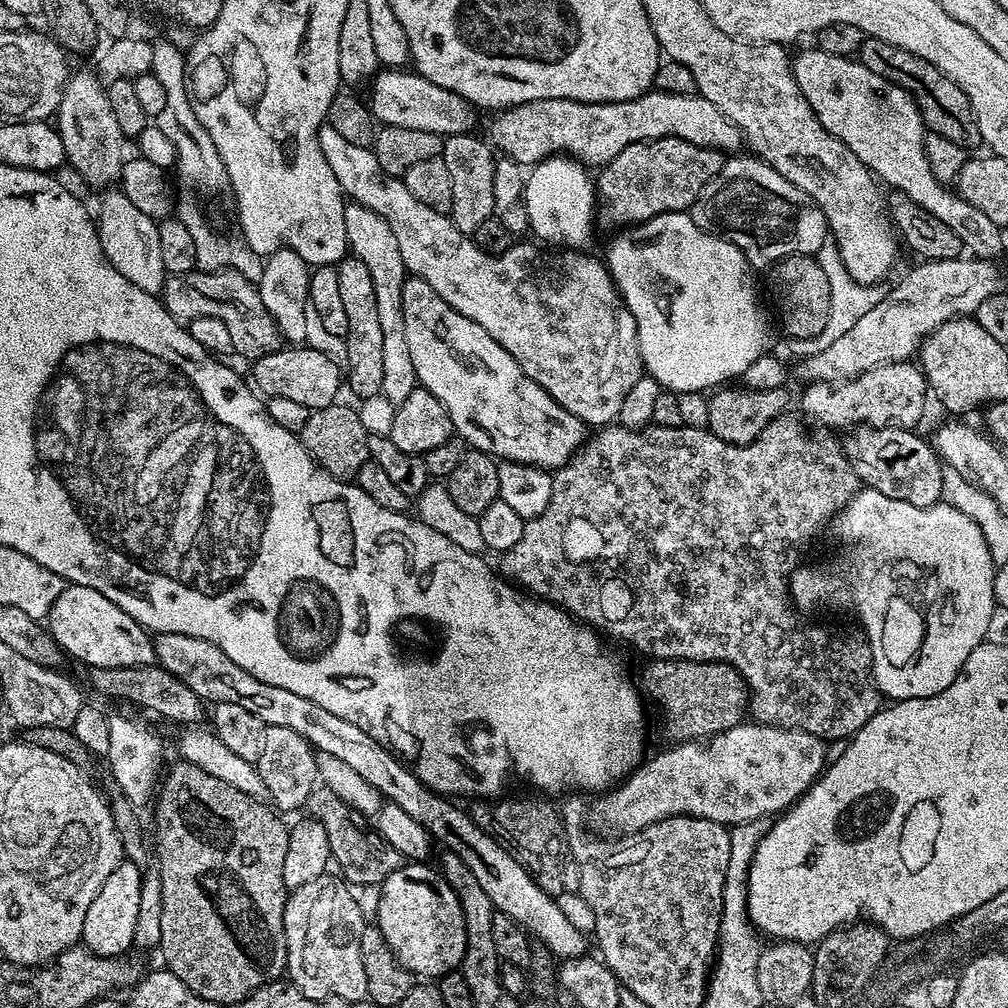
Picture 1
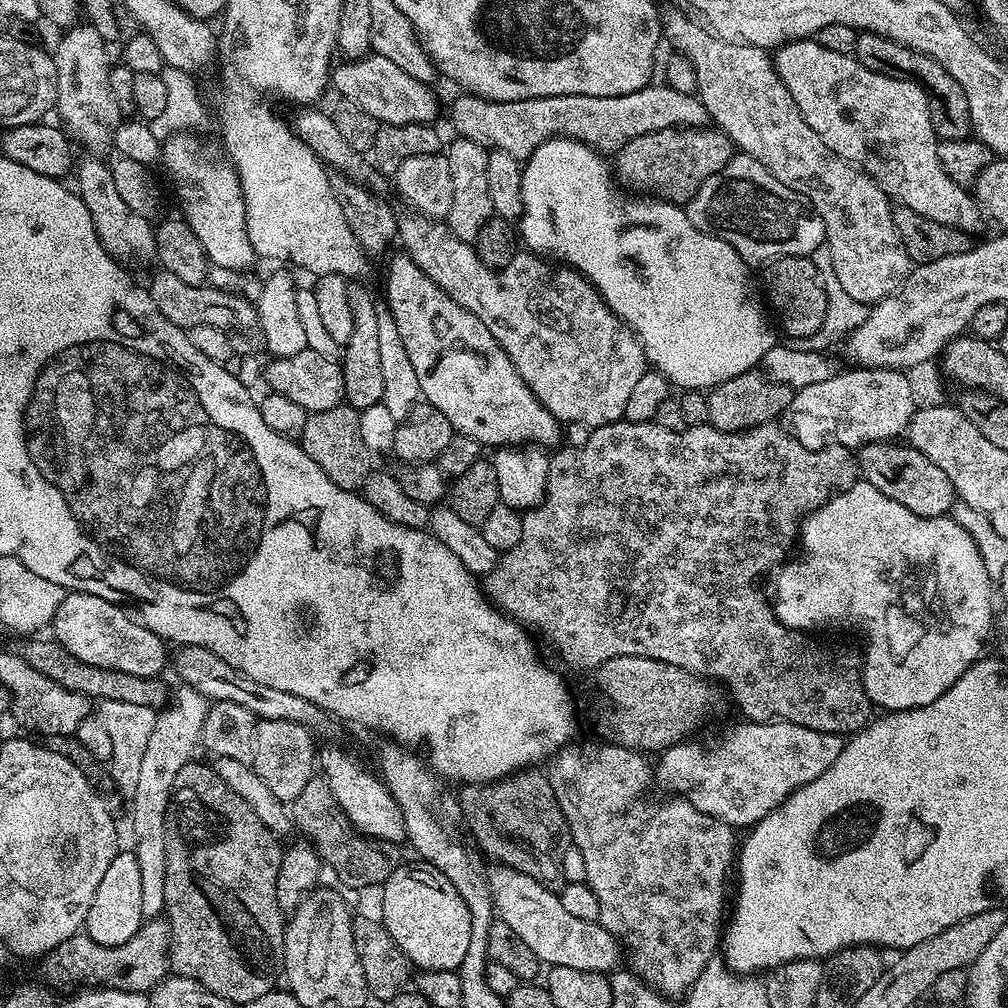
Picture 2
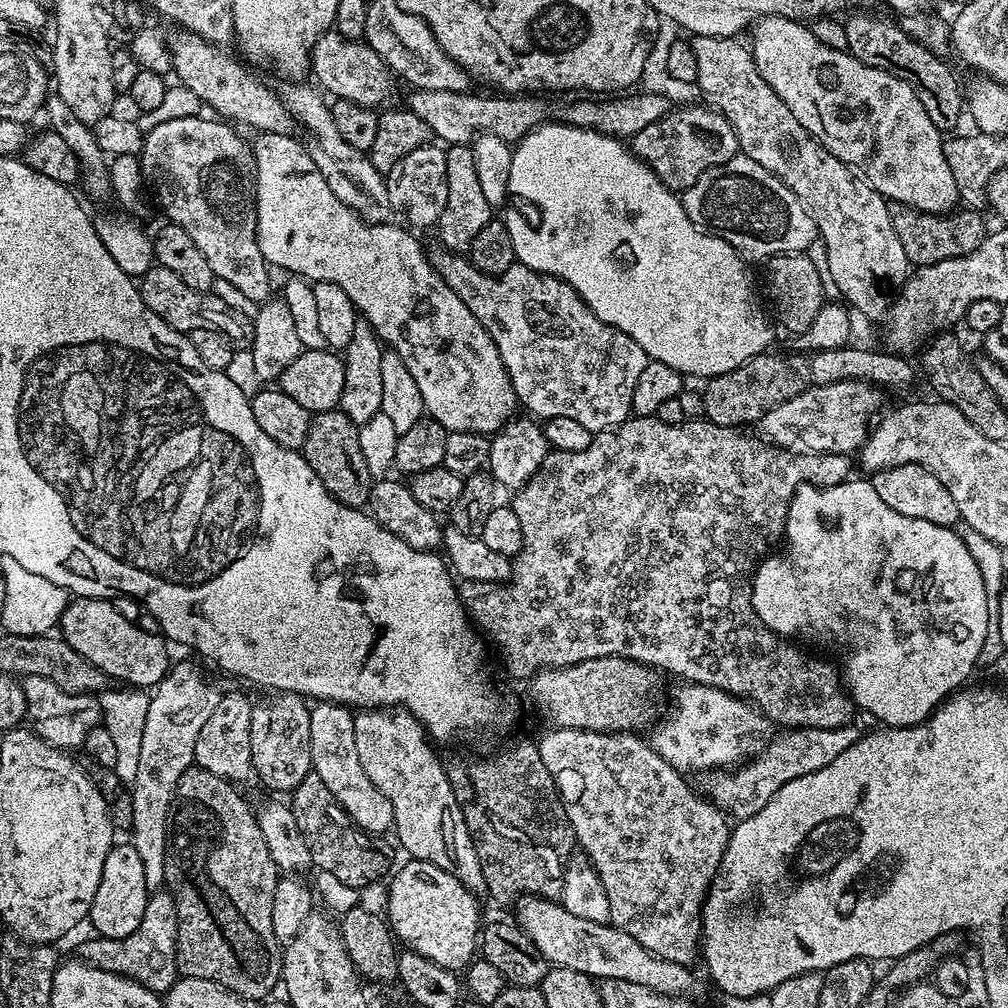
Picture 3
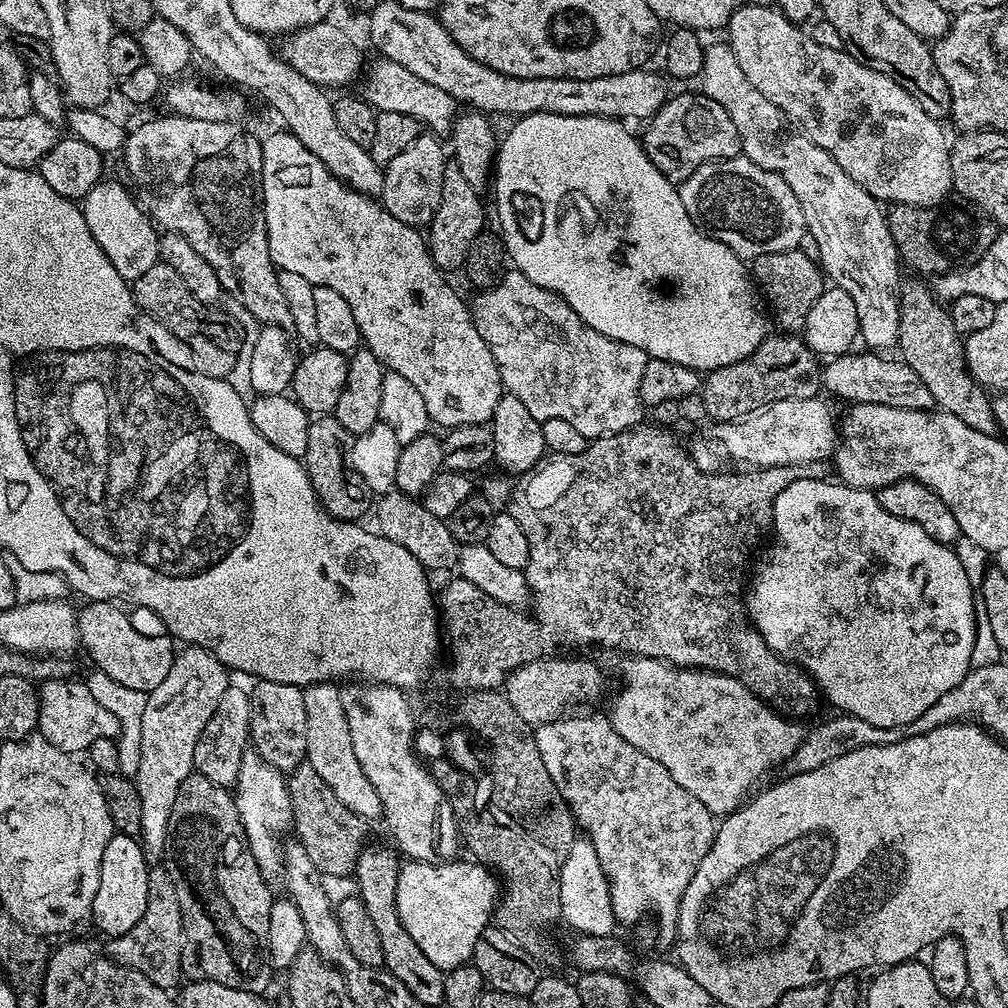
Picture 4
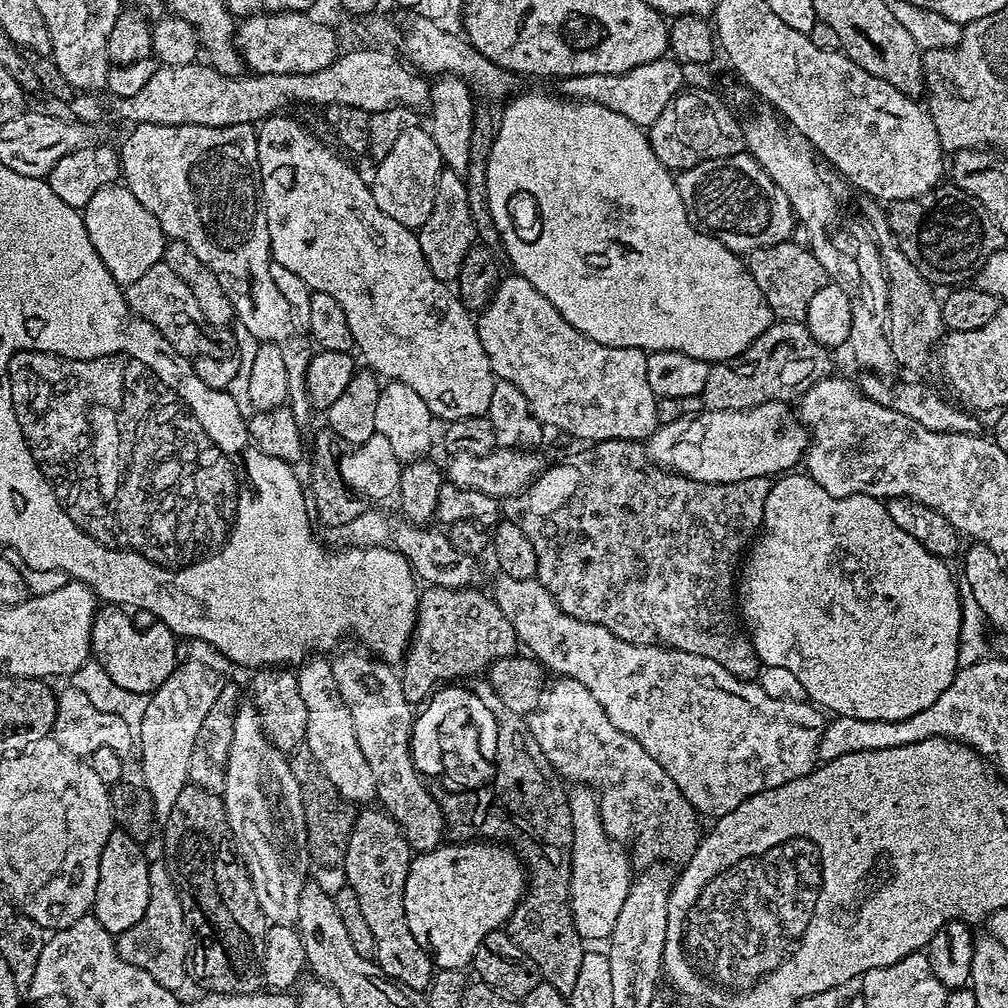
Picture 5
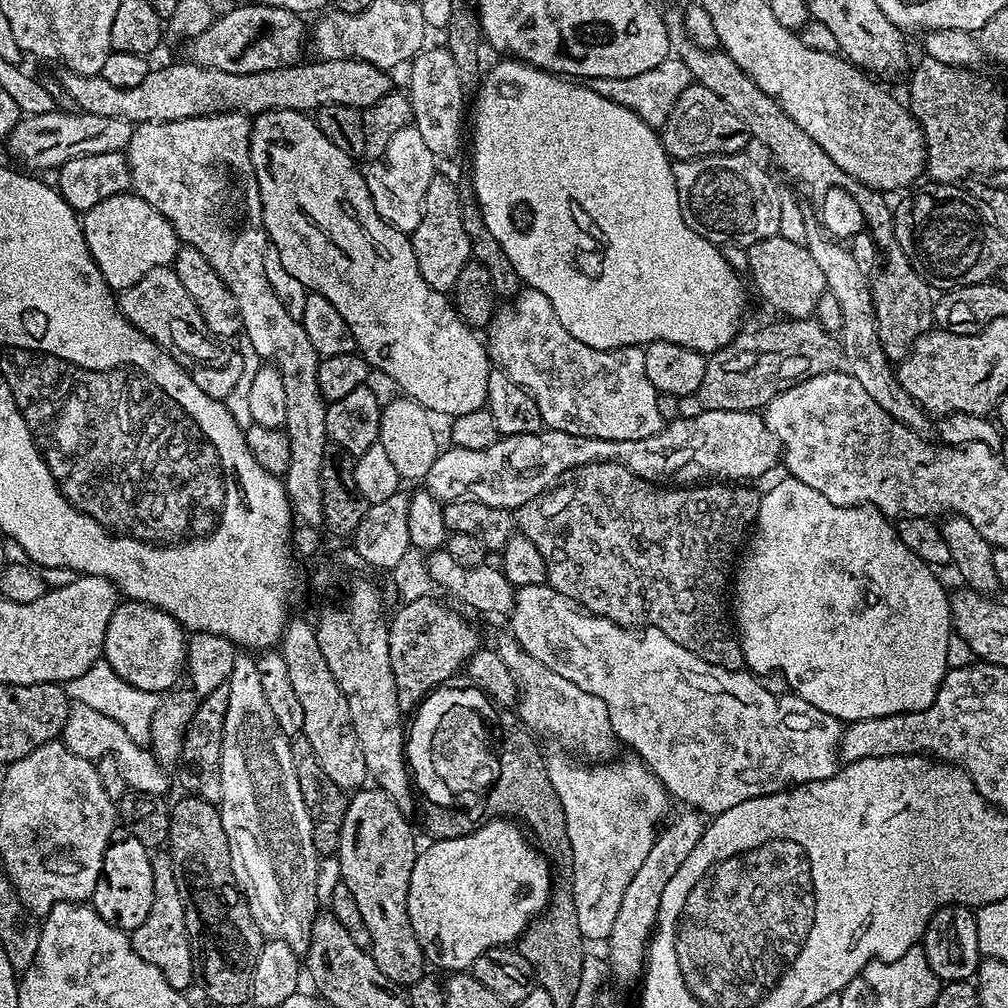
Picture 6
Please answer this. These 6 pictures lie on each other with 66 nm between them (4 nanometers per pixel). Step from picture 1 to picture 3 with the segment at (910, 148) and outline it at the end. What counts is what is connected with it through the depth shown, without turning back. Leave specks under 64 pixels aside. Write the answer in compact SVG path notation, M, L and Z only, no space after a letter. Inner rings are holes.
M764 16L750 30L750 51L759 74L790 109L790 114L828 153L858 171L876 192L890 202L910 205L926 213L945 215L959 203L957 183L946 162L944 138L930 121L909 83L884 70L858 62L848 52L833 50L818 41L801 21L786 16Z

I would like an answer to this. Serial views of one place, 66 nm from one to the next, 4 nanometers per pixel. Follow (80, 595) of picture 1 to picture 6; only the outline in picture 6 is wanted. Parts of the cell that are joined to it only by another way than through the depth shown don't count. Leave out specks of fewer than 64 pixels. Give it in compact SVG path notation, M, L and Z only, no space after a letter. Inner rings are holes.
M125 599L117 603L114 614L110 614L102 658L110 662L110 666L114 666L114 674L118 674L118 678L126 678L130 686L157 694L167 693L181 683L186 672L186 629L173 616L154 606Z

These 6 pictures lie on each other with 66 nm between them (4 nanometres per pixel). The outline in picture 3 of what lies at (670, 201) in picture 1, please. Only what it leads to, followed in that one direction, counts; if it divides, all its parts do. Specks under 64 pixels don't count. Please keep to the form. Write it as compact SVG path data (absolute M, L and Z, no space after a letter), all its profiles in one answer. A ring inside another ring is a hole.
M711 106L699 107L669 110L630 140L632 155L649 164L655 176L677 194L694 186L706 169L730 162L740 152L734 126L725 116Z

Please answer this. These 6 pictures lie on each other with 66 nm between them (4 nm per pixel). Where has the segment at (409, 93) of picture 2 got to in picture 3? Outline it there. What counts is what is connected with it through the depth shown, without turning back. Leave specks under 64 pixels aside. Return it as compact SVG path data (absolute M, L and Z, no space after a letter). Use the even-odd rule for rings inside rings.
M330 30L325 36L318 38L318 42L312 47L310 72L313 77L316 75L315 83L329 97L349 100L373 110L387 105L387 100L395 94L396 84L398 85L392 69L386 66L384 59L371 46L360 40L347 40L335 30Z

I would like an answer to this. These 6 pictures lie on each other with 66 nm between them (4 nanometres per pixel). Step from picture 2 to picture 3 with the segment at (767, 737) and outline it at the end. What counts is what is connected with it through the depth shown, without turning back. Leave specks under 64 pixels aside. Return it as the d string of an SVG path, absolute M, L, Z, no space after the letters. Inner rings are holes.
M844 724L840 728L794 728L779 734L781 736L774 737L749 764L744 762L735 770L707 773L703 777L703 795L729 817L753 816L766 806L766 802L770 802L770 798L774 798L774 794L778 794L778 790L782 790L782 786L786 786L786 782L794 782L794 778L802 778L822 770L822 766L830 766L842 750L850 750L850 746L854 746L862 732L852 724Z

